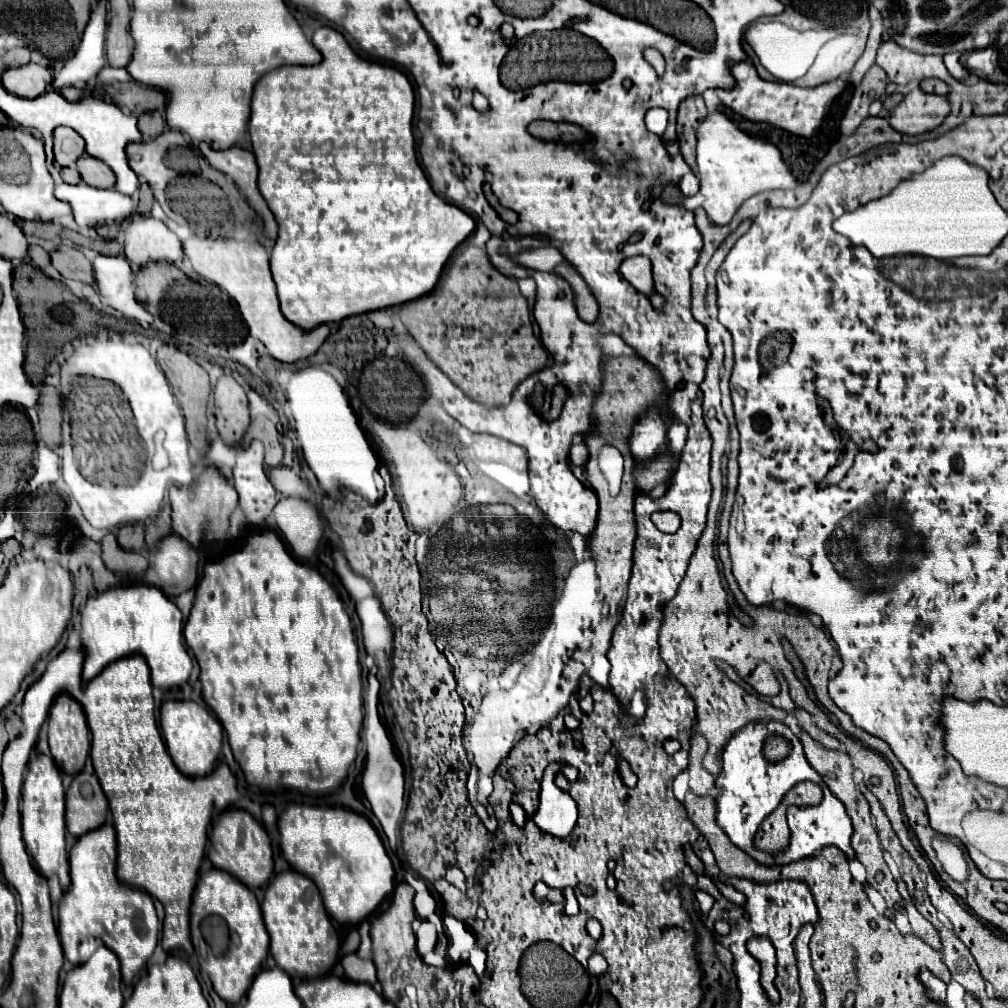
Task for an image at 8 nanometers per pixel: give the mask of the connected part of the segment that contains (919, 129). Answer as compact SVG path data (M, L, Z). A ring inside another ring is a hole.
M916 87L894 109L894 115L888 121L900 133L918 135L942 125L946 115L950 115L950 103L946 97L928 95Z

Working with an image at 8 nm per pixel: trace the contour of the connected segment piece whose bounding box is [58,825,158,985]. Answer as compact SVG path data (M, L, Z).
M102 825L82 835L70 851L70 889L60 903L58 935L64 957L72 965L80 965L78 945L86 937L100 939L120 961L124 985L132 985L134 975L144 967L158 943L158 917L152 897L146 891L124 885L116 879L116 831Z

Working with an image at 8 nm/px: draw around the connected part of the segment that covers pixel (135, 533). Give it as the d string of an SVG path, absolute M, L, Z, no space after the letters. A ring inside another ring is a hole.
M120 527L116 539L124 551L144 551L144 529L140 527Z

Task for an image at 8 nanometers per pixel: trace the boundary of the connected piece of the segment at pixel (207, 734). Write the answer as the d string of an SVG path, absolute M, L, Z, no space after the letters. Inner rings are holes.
M166 701L160 711L160 731L166 743L168 755L172 757L174 765L182 775L192 777L192 775L212 773L222 749L224 729L208 709L204 709L194 701Z

